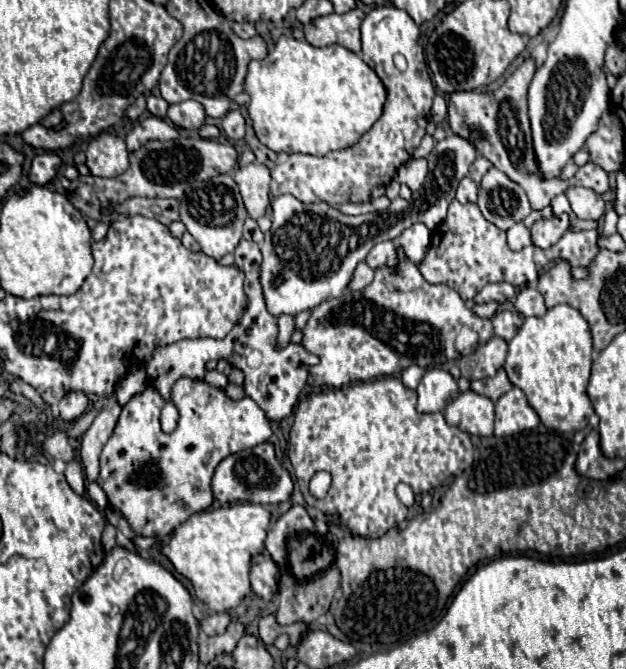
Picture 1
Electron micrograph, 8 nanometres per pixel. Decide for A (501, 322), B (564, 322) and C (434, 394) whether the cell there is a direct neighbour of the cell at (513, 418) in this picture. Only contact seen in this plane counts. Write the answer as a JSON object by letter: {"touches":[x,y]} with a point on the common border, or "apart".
{"A":"apart","B":{"touches":[528,403]},"C":"apart"}

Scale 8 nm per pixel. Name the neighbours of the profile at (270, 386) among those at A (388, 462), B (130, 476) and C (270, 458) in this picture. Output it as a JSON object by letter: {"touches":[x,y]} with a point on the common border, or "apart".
{"A":{"touches":[295,405]},"B":{"touches":[259,408]},"C":"apart"}

